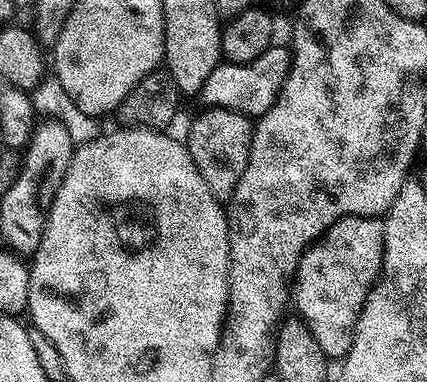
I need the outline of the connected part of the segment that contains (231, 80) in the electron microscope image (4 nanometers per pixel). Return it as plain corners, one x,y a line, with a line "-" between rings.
271,46
264,50
264,54
260,54
260,58
247,64
219,64
216,70
212,70
212,74
208,74
208,82
204,82
202,87
200,99
205,103
203,105
207,109
227,108
251,118
264,115
278,101
280,90
290,73
291,49
278,47

